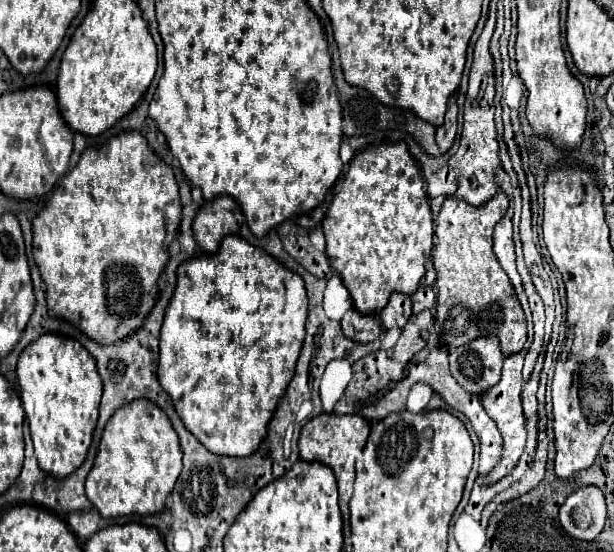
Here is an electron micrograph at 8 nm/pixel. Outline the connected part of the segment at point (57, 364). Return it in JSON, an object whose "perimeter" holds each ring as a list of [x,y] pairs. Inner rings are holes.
{"perimeter":[[[47,333],[21,353],[17,381],[41,469],[53,473],[53,477],[73,473],[87,457],[99,417],[103,383],[93,357],[81,343]]]}

